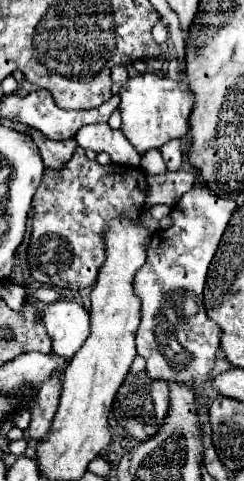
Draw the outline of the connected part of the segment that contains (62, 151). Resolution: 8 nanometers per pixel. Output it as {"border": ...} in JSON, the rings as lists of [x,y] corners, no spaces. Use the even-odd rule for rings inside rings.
{"border":[[[32,130],[32,140],[36,142],[36,146],[40,150],[44,166],[52,168],[52,170],[60,170],[72,158],[72,154],[78,146],[78,142],[74,142],[74,140],[64,140],[64,142],[46,140],[44,134],[40,134],[36,130]]]}

